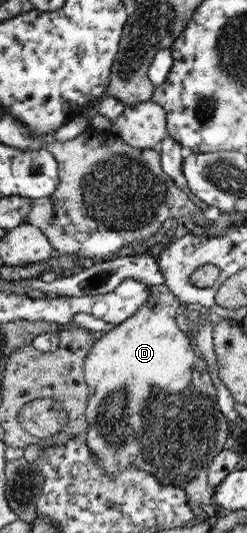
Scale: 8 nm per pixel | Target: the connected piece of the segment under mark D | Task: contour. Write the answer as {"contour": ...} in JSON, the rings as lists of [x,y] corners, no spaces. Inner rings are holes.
{"contour":[[[165,283],[150,287],[149,296],[136,313],[128,316],[112,329],[109,328],[106,332],[96,335],[95,342],[85,357],[84,379],[89,388],[89,399],[86,408],[86,421],[89,422],[89,428],[86,430],[86,443],[94,456],[96,456],[100,468],[109,476],[123,472],[130,466],[136,466],[139,470],[153,474],[165,486],[175,486],[186,490],[186,494],[189,495],[189,499],[193,504],[214,504],[215,508],[219,510],[219,506],[216,506],[216,503],[213,502],[214,489],[210,487],[209,483],[209,466],[210,462],[222,452],[225,440],[228,440],[227,432],[230,432],[230,430],[227,430],[228,420],[217,404],[217,394],[215,394],[217,390],[215,390],[215,386],[211,382],[212,376],[207,371],[207,363],[205,363],[201,355],[195,356],[193,346],[189,344],[187,336],[183,336],[183,332],[175,324],[175,314],[179,310],[178,298],[175,298],[174,293]]]}

